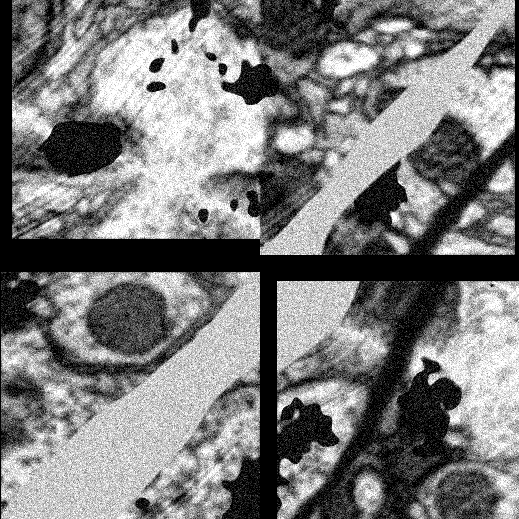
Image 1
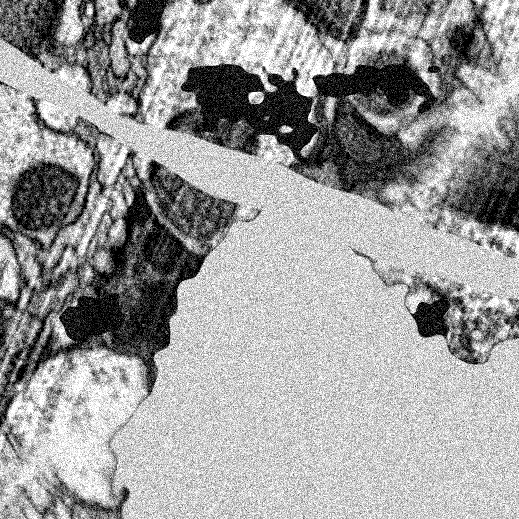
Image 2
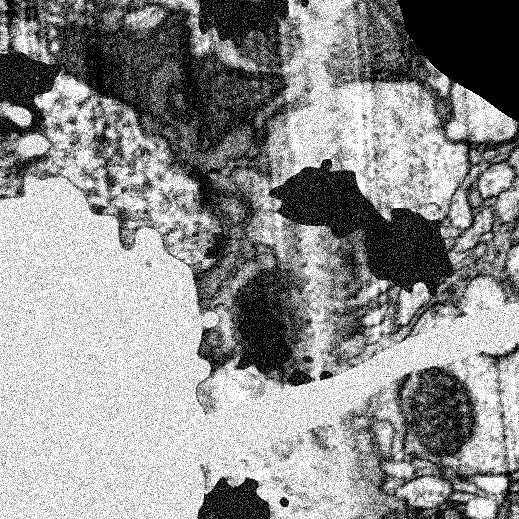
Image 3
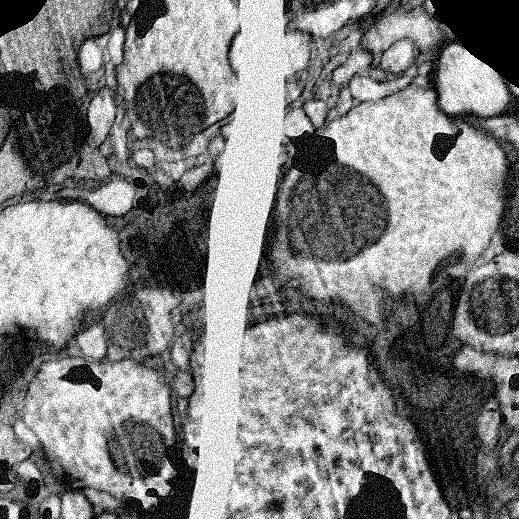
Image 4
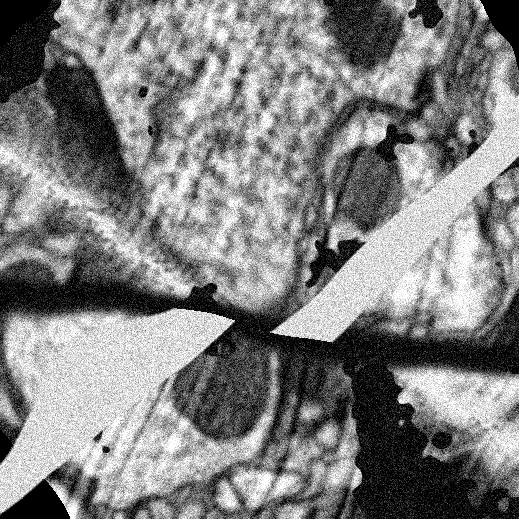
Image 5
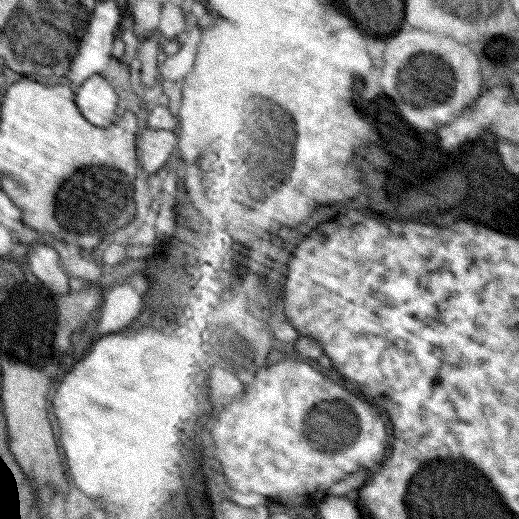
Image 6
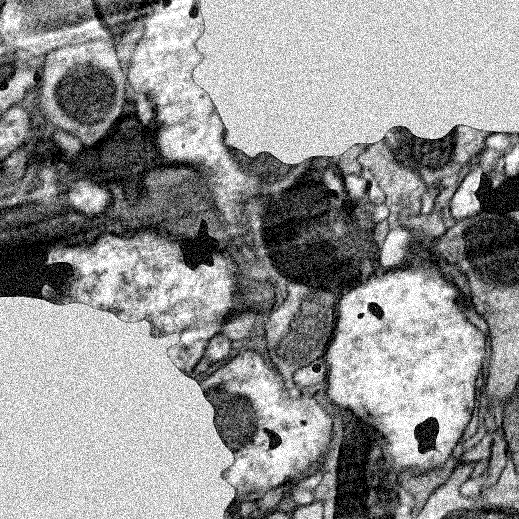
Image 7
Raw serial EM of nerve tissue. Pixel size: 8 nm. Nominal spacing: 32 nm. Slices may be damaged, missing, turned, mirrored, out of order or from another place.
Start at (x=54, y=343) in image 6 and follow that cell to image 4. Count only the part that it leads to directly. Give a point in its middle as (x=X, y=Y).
(x=53, y=145)

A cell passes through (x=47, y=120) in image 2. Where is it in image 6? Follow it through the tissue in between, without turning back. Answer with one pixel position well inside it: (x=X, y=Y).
(x=96, y=100)

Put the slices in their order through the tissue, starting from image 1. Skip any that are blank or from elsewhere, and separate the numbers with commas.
1, 7, 5, 2, 3, 4, 6

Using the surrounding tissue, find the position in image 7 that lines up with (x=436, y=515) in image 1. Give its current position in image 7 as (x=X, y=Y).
(x=68, y=123)

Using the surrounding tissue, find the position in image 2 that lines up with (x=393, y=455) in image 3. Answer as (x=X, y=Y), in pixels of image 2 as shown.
(x=48, y=270)

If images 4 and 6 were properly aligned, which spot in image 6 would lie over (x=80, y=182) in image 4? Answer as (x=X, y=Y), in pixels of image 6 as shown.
(x=81, y=327)

